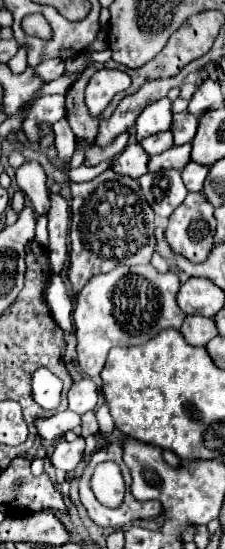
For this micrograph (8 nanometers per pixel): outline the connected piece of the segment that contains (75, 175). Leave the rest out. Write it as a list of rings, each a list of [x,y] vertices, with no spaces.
[[[114,158],[102,161],[97,166],[87,167],[84,164],[78,168],[71,168],[68,172],[68,177],[65,181],[66,184],[69,182],[87,182],[94,179],[99,174],[104,172],[107,169],[111,168]]]

